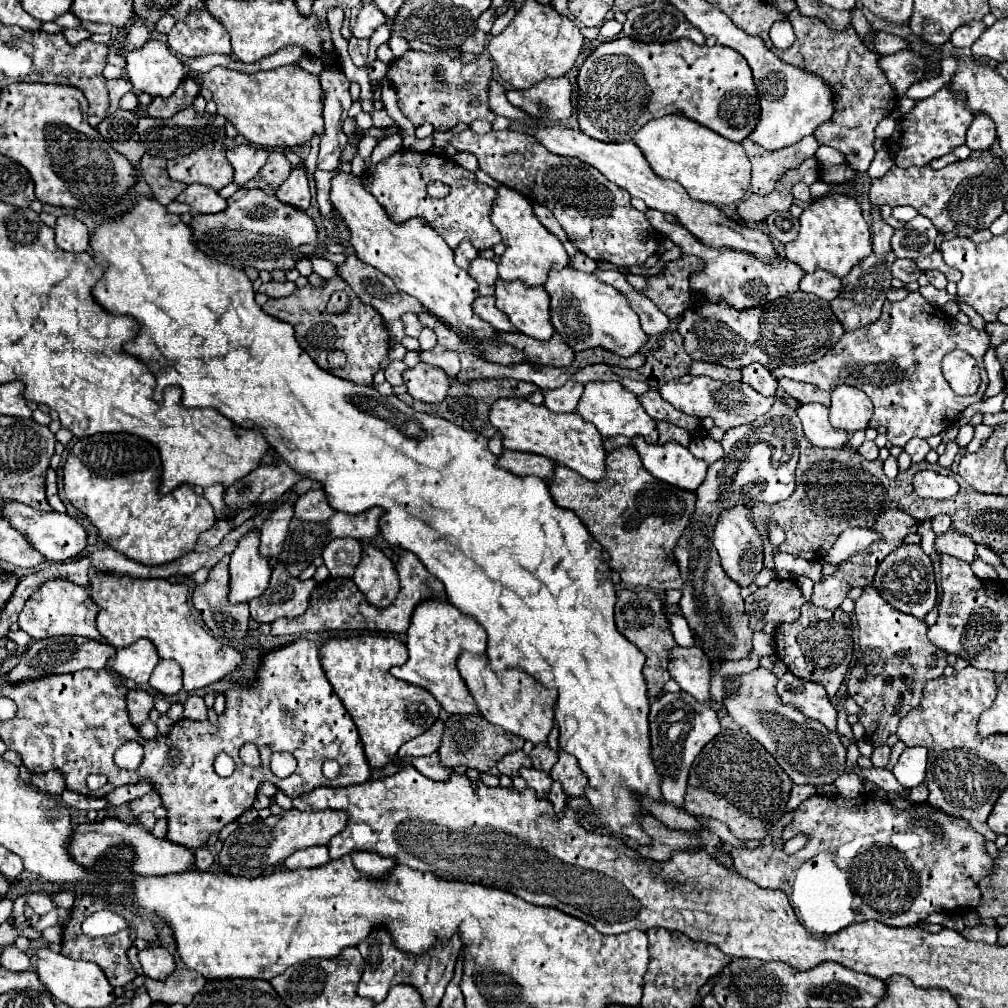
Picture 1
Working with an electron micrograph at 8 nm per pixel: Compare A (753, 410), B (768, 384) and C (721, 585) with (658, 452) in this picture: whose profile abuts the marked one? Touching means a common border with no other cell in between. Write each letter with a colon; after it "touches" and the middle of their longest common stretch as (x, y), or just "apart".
A: apart
B: apart
C: touches (704, 478)

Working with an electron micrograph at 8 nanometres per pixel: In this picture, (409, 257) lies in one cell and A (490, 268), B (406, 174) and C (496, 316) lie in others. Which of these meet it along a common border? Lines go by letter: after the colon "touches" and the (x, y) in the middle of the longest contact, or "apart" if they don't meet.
A: touches (475, 281)
B: touches (407, 219)
C: touches (479, 317)

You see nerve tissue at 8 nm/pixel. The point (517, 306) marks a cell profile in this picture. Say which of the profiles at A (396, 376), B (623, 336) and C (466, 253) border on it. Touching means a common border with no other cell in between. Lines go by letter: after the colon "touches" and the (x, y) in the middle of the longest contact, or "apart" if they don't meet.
A: apart
B: touches (549, 308)
C: apart

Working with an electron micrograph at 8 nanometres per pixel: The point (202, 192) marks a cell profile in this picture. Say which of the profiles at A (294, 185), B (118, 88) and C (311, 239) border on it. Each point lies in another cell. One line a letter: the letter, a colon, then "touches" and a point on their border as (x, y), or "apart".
A: apart
B: apart
C: touches (212, 213)

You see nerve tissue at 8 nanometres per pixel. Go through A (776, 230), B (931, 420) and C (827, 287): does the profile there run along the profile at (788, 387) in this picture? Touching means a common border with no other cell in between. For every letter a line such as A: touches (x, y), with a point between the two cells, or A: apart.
A: apart
B: touches (805, 381)
C: apart

